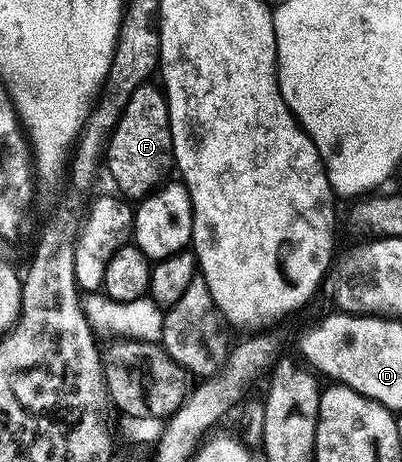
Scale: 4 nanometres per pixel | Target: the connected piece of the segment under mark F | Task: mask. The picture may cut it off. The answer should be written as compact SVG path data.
M149 83L138 87L134 95L130 95L130 103L122 111L118 123L112 128L112 135L108 138L106 146L106 169L112 176L112 181L117 185L119 192L128 199L143 199L157 188L173 172L172 136L170 135L170 119L168 118L168 99L163 88Z

